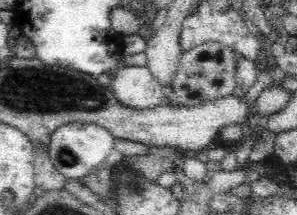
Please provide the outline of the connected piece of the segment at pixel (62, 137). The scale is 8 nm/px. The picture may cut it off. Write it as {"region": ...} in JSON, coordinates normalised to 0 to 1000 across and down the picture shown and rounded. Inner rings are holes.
{"region":[[[249,567],[195,586],[175,614],[158,712],[199,805],[226,828],[273,833],[303,809],[310,781],[323,781],[357,744],[357,726],[384,688],[387,656],[370,614],[340,586]]]}

